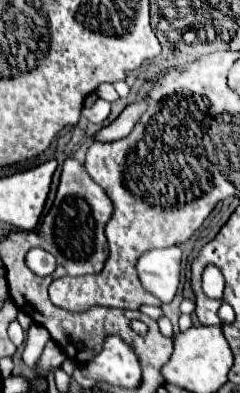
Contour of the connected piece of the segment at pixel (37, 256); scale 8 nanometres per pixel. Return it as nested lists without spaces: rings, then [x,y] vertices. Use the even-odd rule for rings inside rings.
[[[42,248],[31,249],[27,253],[25,261],[27,266],[41,277],[51,275],[56,268],[55,257]]]

